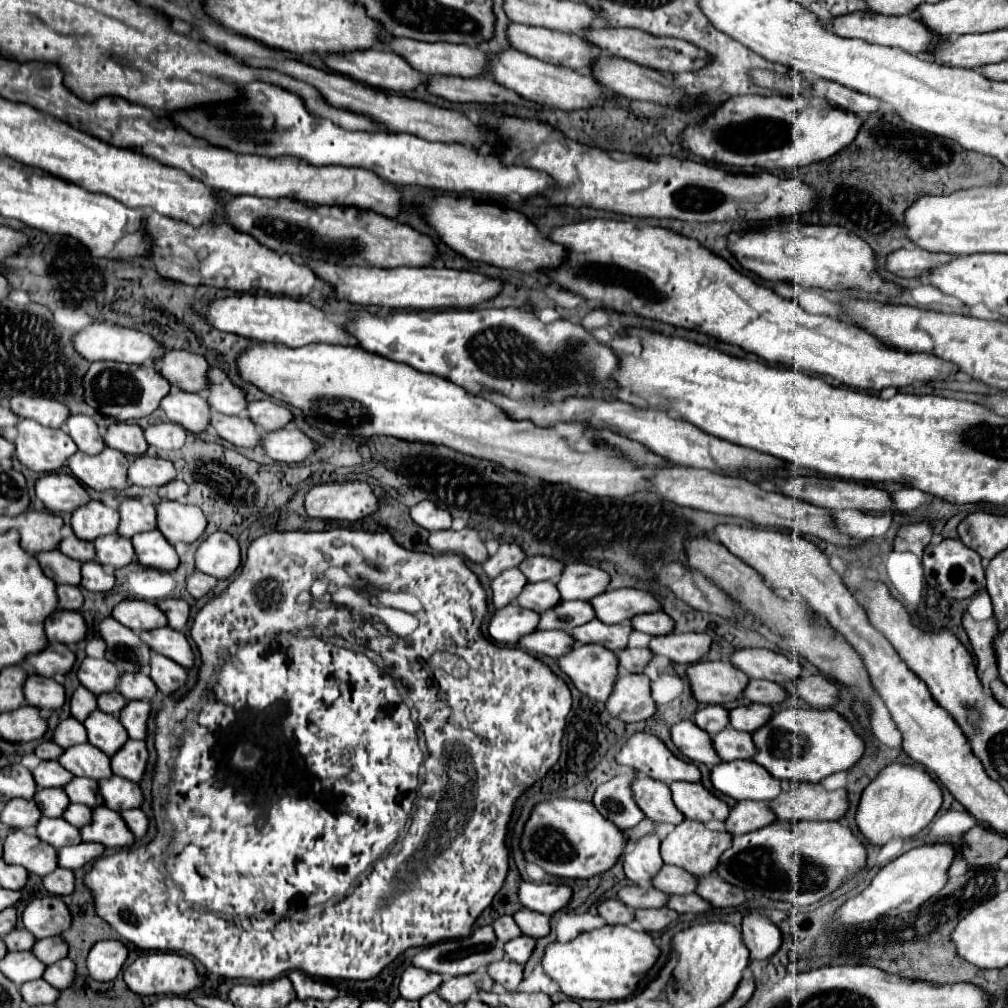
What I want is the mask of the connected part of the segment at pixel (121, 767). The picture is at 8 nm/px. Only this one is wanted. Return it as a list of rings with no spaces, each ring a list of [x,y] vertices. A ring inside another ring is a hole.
[[[129,739],[125,747],[111,757],[111,767],[115,775],[129,779],[133,783],[141,783],[147,767],[147,759],[149,759],[149,751],[145,741]]]

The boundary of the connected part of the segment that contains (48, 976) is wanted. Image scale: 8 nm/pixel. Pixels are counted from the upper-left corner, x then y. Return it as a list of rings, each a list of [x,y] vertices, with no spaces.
[[[61,959],[61,961],[57,961],[57,963],[47,967],[43,979],[49,981],[53,987],[63,991],[63,989],[69,989],[73,985],[73,981],[75,981],[75,969],[77,967],[75,967],[75,963],[71,959]]]

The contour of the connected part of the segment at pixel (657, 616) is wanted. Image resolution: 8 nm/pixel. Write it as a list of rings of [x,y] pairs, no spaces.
[[[663,611],[637,615],[631,619],[631,625],[633,625],[633,629],[649,633],[649,635],[669,635],[675,629],[675,621]]]

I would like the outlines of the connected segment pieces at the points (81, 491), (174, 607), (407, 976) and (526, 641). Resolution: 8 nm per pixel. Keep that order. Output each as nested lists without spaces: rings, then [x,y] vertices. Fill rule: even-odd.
[[[47,473],[35,483],[35,493],[53,513],[73,513],[91,501],[85,487],[67,473]]]
[[[165,599],[157,605],[165,611],[165,615],[169,619],[169,627],[185,629],[185,625],[189,621],[189,611],[191,611],[187,601],[183,601],[183,599]]]
[[[407,967],[401,977],[399,991],[403,999],[421,999],[427,993],[439,991],[441,981],[443,977],[439,973],[429,973],[419,967]]]
[[[535,631],[531,635],[525,635],[519,641],[519,647],[527,649],[535,655],[549,655],[549,657],[561,657],[569,653],[569,649],[575,645],[575,639],[567,631]]]

